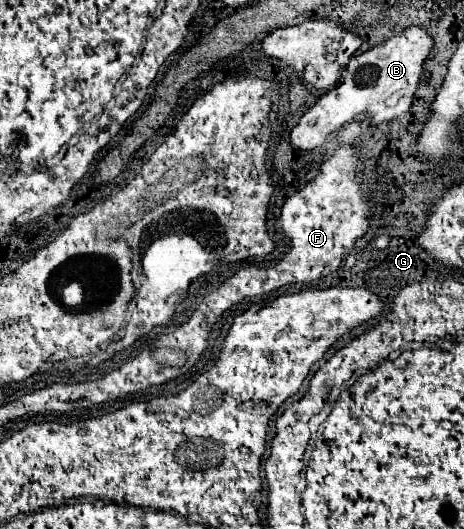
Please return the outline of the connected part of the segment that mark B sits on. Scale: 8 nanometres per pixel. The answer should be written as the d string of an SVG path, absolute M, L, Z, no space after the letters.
M410 26L398 36L352 56L348 66L342 72L340 84L328 90L292 128L288 142L298 152L312 152L328 142L328 136L338 132L344 124L350 124L360 114L370 118L370 126L378 126L380 122L390 122L400 118L410 110L412 96L418 88L418 80L422 78L422 62L428 58L432 48L432 40L426 30L418 26Z

